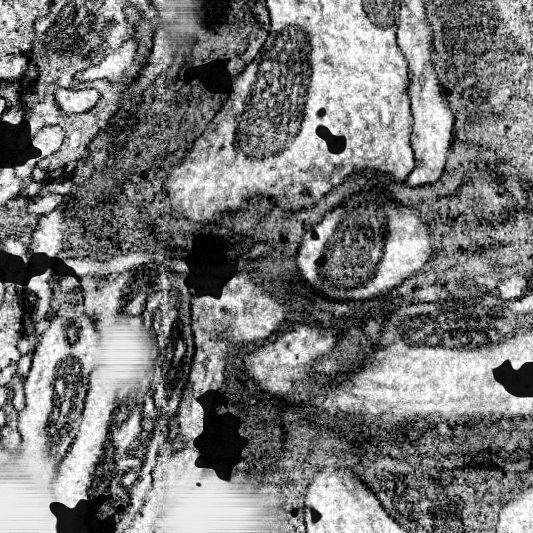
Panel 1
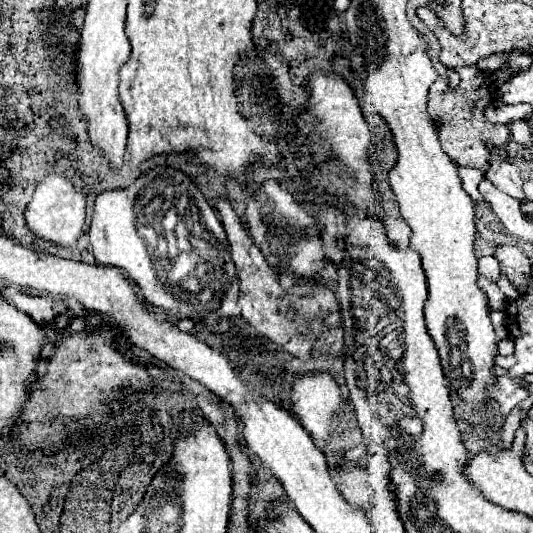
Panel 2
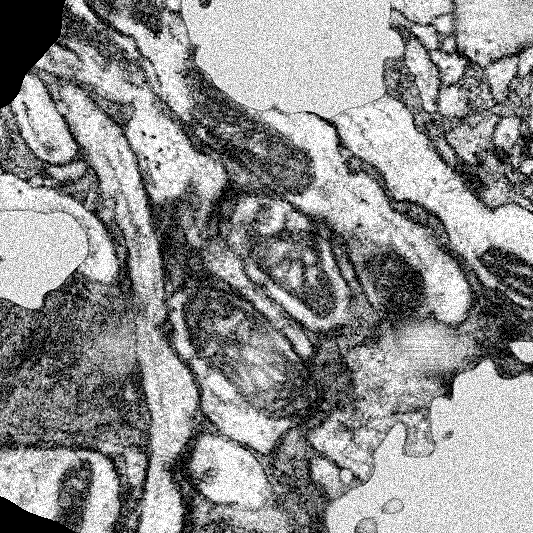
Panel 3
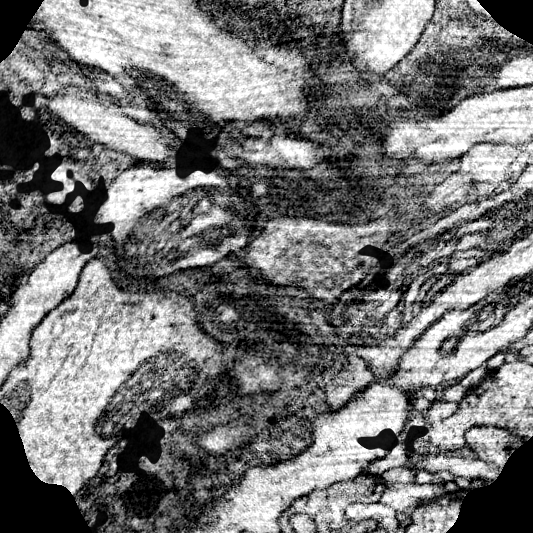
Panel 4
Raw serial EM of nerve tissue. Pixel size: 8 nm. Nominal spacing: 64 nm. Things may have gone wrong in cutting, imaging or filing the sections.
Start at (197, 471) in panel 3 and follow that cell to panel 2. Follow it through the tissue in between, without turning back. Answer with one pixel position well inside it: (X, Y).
(56, 212)

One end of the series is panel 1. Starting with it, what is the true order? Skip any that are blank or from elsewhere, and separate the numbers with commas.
1, 4, 2, 3

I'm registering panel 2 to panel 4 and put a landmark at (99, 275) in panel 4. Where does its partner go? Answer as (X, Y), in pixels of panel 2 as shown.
(140, 158)

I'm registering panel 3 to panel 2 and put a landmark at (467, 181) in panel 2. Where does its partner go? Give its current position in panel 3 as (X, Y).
(432, 124)

